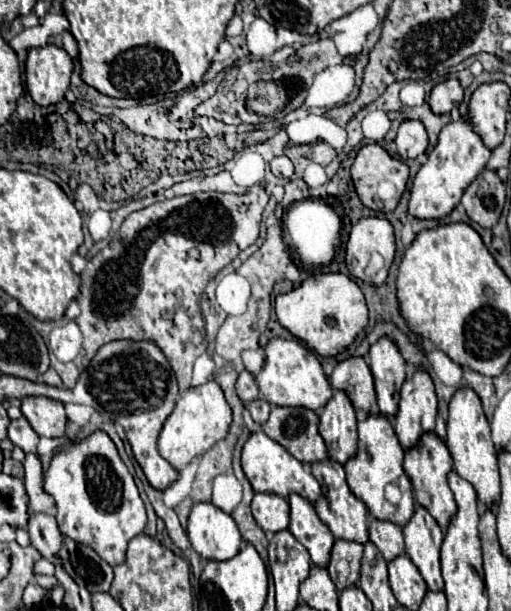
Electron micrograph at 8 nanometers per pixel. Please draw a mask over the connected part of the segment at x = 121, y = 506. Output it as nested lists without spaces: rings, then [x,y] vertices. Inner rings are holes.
[[[94,432],[90,438],[66,448],[66,452],[58,452],[46,472],[44,490],[56,500],[60,532],[96,550],[110,566],[124,562],[128,542],[146,526],[146,510],[134,478],[106,432]]]

